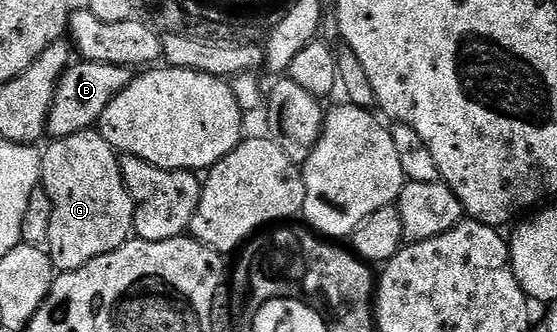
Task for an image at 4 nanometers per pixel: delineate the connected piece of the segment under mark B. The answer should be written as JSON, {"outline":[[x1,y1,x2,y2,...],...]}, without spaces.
{"outline":[[84,60,71,64,66,74,58,80,56,95,46,120,46,133,57,139,95,128,100,115,104,115,104,107,108,107,108,103,112,103,112,99,120,95,120,91,124,91,135,76,135,70,124,65]]}

